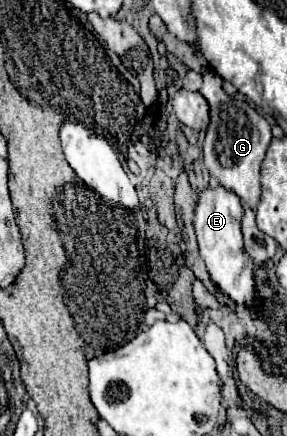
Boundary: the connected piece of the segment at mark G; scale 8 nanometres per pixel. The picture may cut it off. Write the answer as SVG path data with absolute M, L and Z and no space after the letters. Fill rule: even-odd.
M203 71L203 87L199 93L209 101L211 123L203 141L203 161L209 173L229 191L237 193L245 207L257 209L261 201L261 163L271 145L271 125L247 101L229 97L221 87L221 77Z

